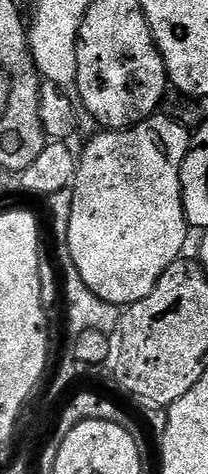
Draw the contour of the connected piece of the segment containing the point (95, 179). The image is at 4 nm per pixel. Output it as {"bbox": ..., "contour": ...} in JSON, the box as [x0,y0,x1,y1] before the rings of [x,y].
{"bbox":[68,114,192,306],"contour":[[[163,114],[119,130],[100,130],[78,156],[72,189],[68,245],[82,282],[98,298],[117,306],[144,300],[173,262],[181,259],[190,225],[184,216],[180,171],[192,147],[189,129]]]}

